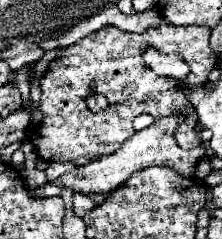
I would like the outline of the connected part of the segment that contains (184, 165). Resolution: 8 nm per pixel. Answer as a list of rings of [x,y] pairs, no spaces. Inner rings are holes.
[[[182,114],[176,116],[166,116],[160,120],[154,120],[154,124],[142,132],[136,132],[120,150],[116,150],[112,156],[104,156],[96,162],[90,162],[86,166],[78,166],[76,170],[60,176],[54,184],[56,186],[68,186],[74,192],[82,192],[82,194],[90,194],[90,192],[112,192],[116,186],[120,186],[128,176],[132,176],[134,172],[138,172],[140,168],[148,168],[148,166],[172,166],[178,174],[184,174],[186,178],[194,176],[194,166],[196,162],[206,156],[206,152],[184,152],[174,138],[176,128],[184,122]]]

